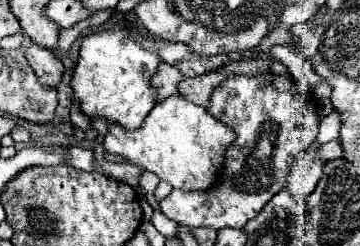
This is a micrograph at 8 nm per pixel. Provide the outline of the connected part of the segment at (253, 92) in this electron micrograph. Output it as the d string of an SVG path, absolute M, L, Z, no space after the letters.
M231 74L225 78L211 94L211 102L207 106L207 112L221 120L223 124L231 126L237 132L237 140L229 146L225 152L225 166L221 170L219 182L205 192L185 192L185 190L173 190L165 200L159 202L165 216L175 220L177 224L195 228L195 226L207 226L207 228L243 228L251 218L259 214L259 210L287 184L287 172L295 156L309 148L311 142L317 138L319 122L317 122L317 106L315 102L295 84L289 76L279 74Z

